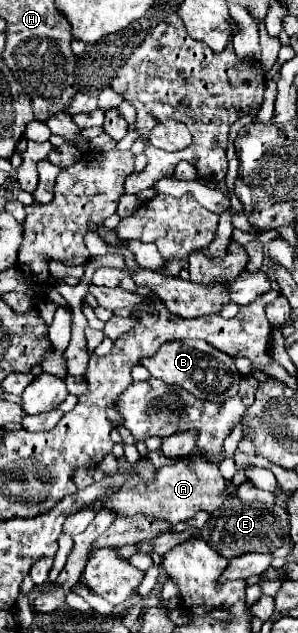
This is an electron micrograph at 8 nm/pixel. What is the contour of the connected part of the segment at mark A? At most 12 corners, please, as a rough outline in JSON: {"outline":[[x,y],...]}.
{"outline":[[188,456],[112,488],[104,508],[170,526],[212,514],[228,482]]}

